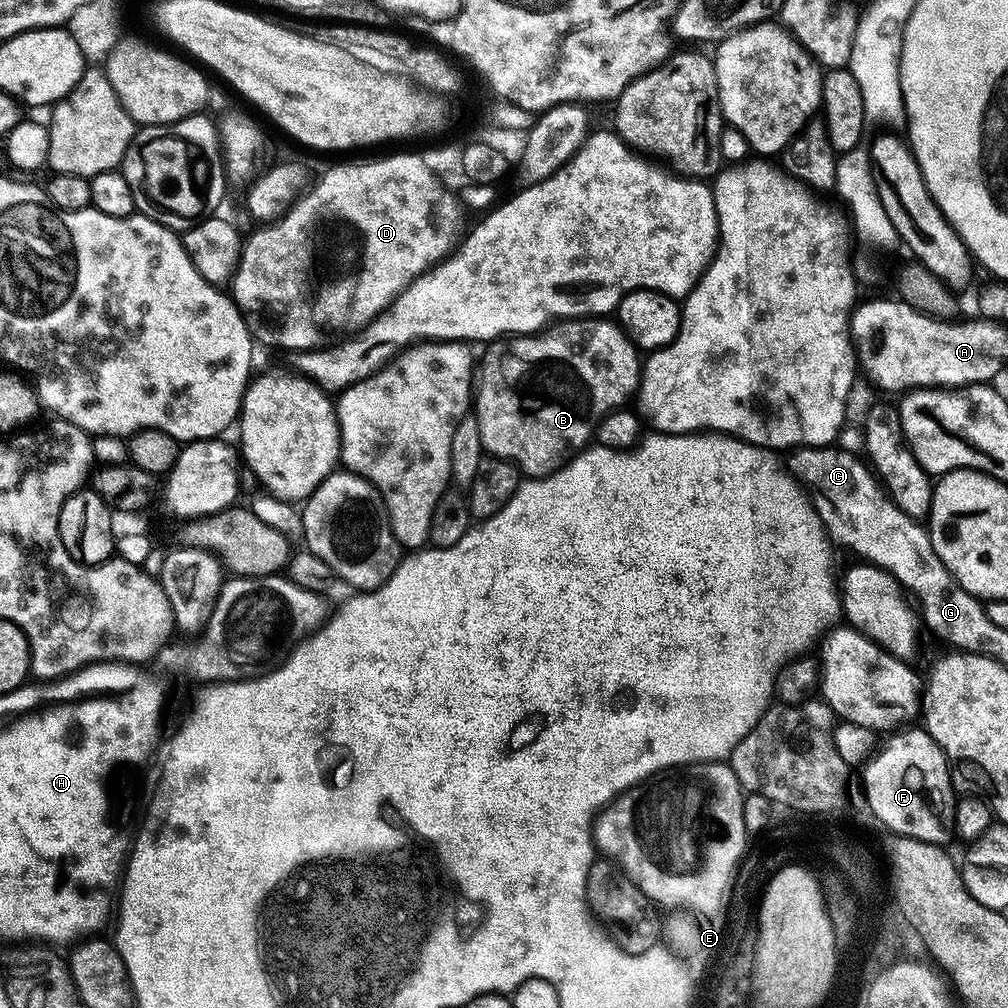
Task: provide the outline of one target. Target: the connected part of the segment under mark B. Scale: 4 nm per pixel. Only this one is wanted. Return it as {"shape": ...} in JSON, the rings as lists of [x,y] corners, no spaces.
{"shape":[[[573,318],[561,320],[535,334],[513,334],[507,338],[497,338],[487,345],[484,357],[478,360],[478,383],[474,388],[474,415],[478,418],[478,430],[482,430],[482,446],[489,456],[496,456],[500,460],[509,460],[516,465],[521,473],[528,478],[549,476],[557,472],[560,467],[574,459],[593,443],[596,428],[610,412],[623,409],[628,395],[635,393],[640,387],[640,373],[642,371],[642,356],[631,338],[624,333],[619,323],[608,318]]]}

